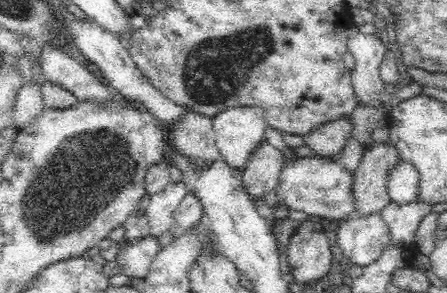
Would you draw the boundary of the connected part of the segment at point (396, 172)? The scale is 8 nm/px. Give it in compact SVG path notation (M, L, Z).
M400 162L388 174L390 200L399 205L412 204L420 198L420 173L413 164Z

